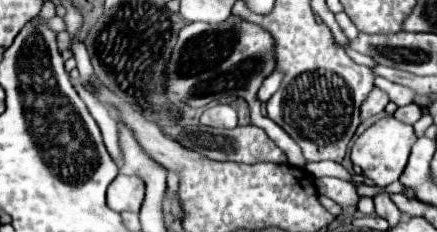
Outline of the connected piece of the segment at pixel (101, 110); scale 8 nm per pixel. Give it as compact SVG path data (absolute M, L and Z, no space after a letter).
M73 79L73 87L77 89L79 97L83 99L83 103L87 105L89 113L93 115L93 119L97 121L101 133L103 133L103 141L105 141L105 147L109 151L109 155L113 159L117 159L121 155L121 149L119 149L119 127L117 127L117 121L111 117L111 113L107 111L107 107L87 89L81 85L81 81Z

